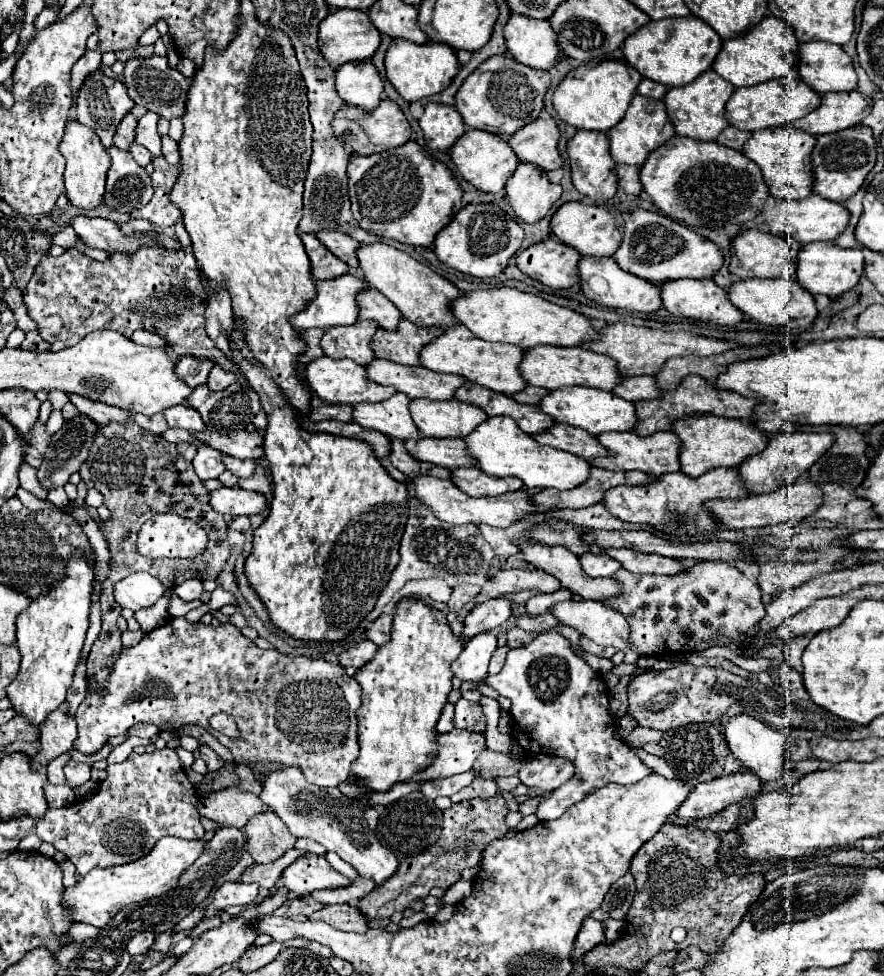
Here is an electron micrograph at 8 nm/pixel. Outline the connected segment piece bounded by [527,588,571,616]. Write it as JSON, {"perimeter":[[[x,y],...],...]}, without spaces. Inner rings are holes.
{"perimeter":[[[561,588],[557,592],[551,592],[551,594],[535,594],[529,602],[527,602],[527,612],[531,616],[537,616],[537,614],[543,614],[543,612],[549,612],[549,608],[557,602],[563,602],[563,600],[571,600],[571,592]]]}

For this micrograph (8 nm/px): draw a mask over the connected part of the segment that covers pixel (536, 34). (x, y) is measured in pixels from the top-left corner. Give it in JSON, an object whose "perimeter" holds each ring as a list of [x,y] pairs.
{"perimeter":[[[513,14],[505,24],[507,52],[521,64],[535,70],[549,70],[561,60],[557,34],[549,20],[533,20]]]}

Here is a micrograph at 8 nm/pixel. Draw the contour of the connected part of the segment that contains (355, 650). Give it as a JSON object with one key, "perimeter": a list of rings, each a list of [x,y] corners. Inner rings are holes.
{"perimeter":[[[365,640],[358,643],[357,646],[353,646],[351,650],[343,650],[339,654],[339,664],[341,666],[355,666],[355,668],[359,668],[361,664],[369,662],[375,656],[377,648],[378,646],[373,644],[373,642]]]}

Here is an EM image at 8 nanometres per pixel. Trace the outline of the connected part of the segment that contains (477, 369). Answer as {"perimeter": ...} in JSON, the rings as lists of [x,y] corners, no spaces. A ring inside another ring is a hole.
{"perimeter":[[[457,324],[457,326],[447,328],[443,332],[443,336],[439,336],[437,340],[433,340],[433,344],[429,344],[429,348],[421,350],[421,364],[429,370],[459,374],[459,376],[463,376],[463,378],[467,378],[479,386],[485,386],[485,388],[497,390],[501,394],[513,396],[527,386],[527,382],[523,380],[523,376],[519,372],[519,362],[521,362],[523,354],[525,352],[513,344],[485,342],[485,340],[477,338],[465,326]]]}

